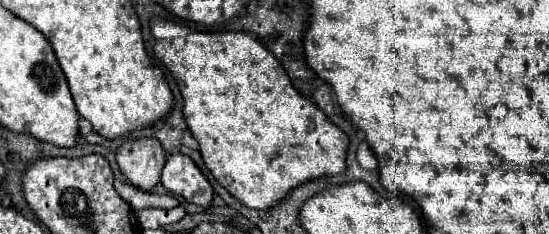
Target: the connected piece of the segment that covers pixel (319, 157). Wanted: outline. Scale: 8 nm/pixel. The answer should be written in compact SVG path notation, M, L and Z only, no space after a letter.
M152 18L150 22L152 28L152 36L156 38L154 44L154 54L158 60L162 60L168 70L172 72L172 76L176 78L180 92L184 96L184 118L188 122L188 128L192 132L192 136L200 142L200 154L204 158L206 168L212 172L212 176L218 180L218 184L222 184L234 198L238 198L244 206L248 208L256 208L256 210L266 210L272 206L282 204L290 192L310 180L322 178L322 176L332 176L332 174L340 174L346 170L346 150L348 150L348 136L334 124L330 122L330 118L326 118L324 110L320 110L314 102L310 102L308 98L304 98L290 82L286 70L282 68L282 64L274 58L274 54L270 50L266 50L252 34L248 32L192 32L186 26L180 26L176 22L170 20L162 20L162 18Z

